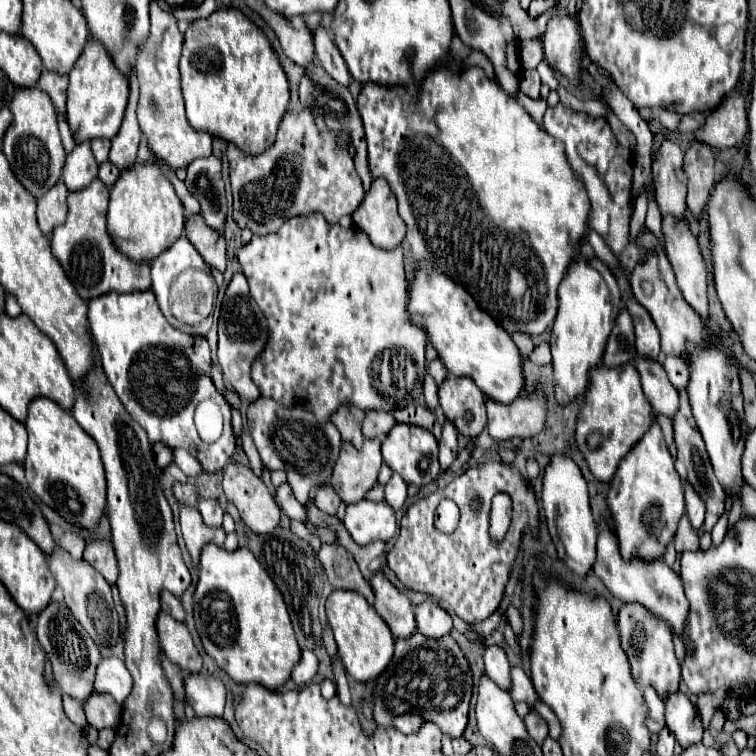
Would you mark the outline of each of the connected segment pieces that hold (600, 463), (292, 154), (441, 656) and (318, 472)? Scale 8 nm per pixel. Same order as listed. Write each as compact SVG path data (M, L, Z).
M630 364L618 368L596 366L590 370L590 386L578 414L576 444L584 454L590 472L600 482L610 482L618 470L620 460L646 434L652 424L652 408L642 392L638 370Z
M288 110L280 128L276 142L260 156L246 156L238 146L228 146L228 164L230 164L230 182L234 194L234 220L240 228L250 228L254 234L276 232L282 222L320 212L330 224L338 224L342 216L352 216L356 208L362 204L366 190L362 188L362 180L354 170L354 162L342 150L336 150L336 134L334 132L320 132L314 124L314 118L308 110Z
M420 632L396 640L396 652L386 670L376 678L372 692L374 720L378 726L394 726L402 734L414 734L426 720L440 726L450 740L462 736L468 722L472 674L464 654L452 636L432 640Z
M258 398L246 410L248 428L268 470L284 470L288 474L288 484L294 496L306 504L312 488L322 488L328 484L330 472L334 468L334 456L340 456L342 438L332 422L322 424L310 412L302 408L284 408L268 398Z

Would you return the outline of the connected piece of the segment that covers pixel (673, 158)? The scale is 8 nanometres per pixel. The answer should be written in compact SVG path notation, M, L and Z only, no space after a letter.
M664 140L654 154L654 182L662 214L684 218L686 210L686 176L682 170L684 152L672 140Z

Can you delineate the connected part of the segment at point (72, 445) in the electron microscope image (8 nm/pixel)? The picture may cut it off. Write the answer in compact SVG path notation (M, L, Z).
M34 398L26 418L28 454L24 460L30 490L70 524L94 530L106 508L104 464L96 442L78 426L74 416L50 398Z

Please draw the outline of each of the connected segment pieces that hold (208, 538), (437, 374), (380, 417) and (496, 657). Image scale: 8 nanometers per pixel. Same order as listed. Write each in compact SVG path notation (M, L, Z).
M192 506L180 508L180 526L182 526L182 536L184 536L184 542L186 542L186 548L192 556L194 566L198 566L200 550L204 544L212 542L219 547L224 545L226 538L224 529L222 527L210 528L208 524L204 524L202 514Z
M434 360L434 362L428 364L428 374L436 380L436 384L442 384L448 376L448 370L444 368L444 364L440 360Z
M366 412L366 418L362 422L362 432L366 438L380 438L384 440L390 432L390 428L394 428L396 420L392 414L386 412Z
M488 646L484 650L484 664L486 674L504 690L510 690L510 664L506 660L506 654L500 646Z

